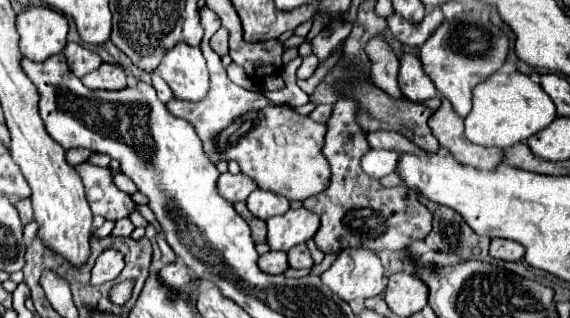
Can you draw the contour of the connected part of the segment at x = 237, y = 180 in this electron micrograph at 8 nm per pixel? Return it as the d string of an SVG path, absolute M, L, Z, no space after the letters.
M223 173L217 181L217 187L219 187L221 197L235 203L235 201L245 201L249 197L249 193L253 193L257 189L257 183L249 177L245 177L243 173L239 173L239 175Z

